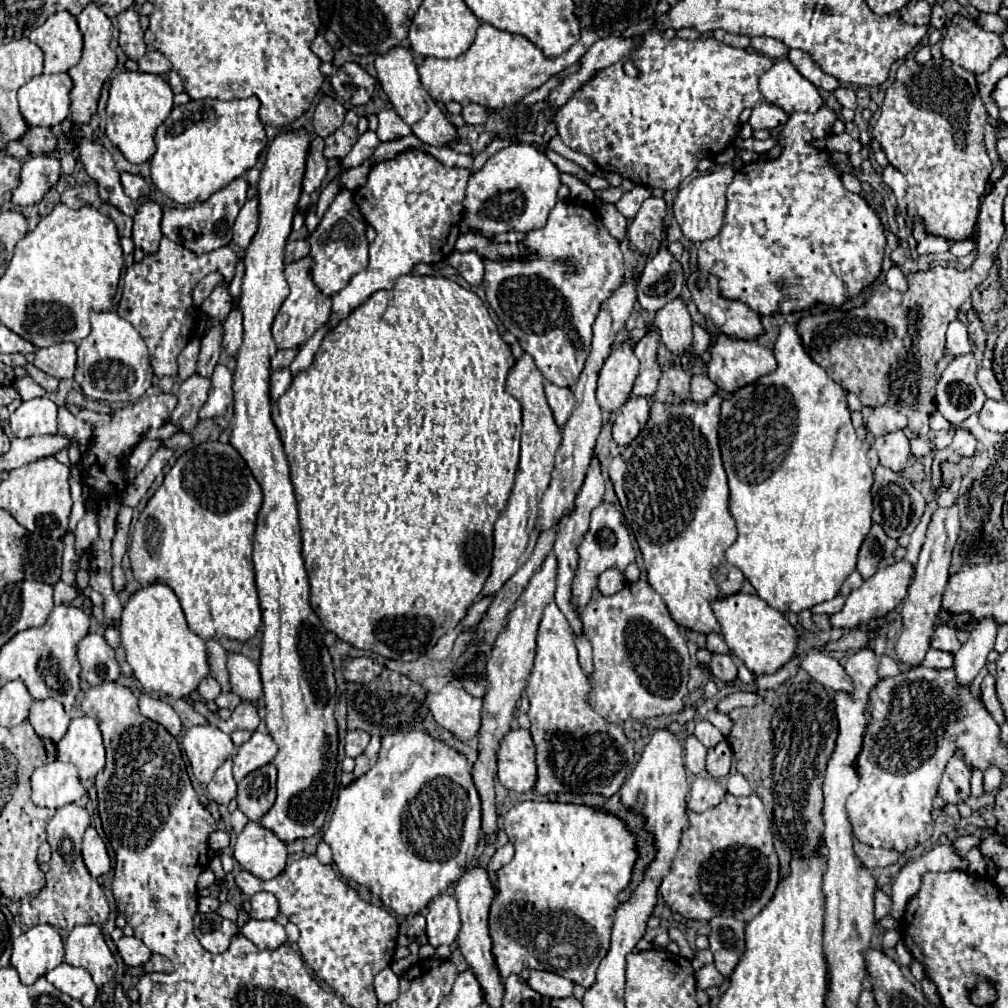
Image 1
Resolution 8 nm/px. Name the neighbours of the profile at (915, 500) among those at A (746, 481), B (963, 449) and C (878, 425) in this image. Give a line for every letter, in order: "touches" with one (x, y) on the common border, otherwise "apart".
A: touches (872, 497)
B: apart
C: apart

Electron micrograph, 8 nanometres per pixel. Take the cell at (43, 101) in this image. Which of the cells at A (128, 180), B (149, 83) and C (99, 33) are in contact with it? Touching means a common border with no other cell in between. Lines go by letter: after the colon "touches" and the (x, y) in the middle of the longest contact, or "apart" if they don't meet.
A: apart
B: apart
C: touches (69, 93)

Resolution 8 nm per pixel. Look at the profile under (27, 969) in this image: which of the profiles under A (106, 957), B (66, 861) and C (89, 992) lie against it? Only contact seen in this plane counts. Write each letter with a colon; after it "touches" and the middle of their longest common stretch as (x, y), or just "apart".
A: touches (64, 952)
B: touches (46, 923)
C: touches (54, 968)

